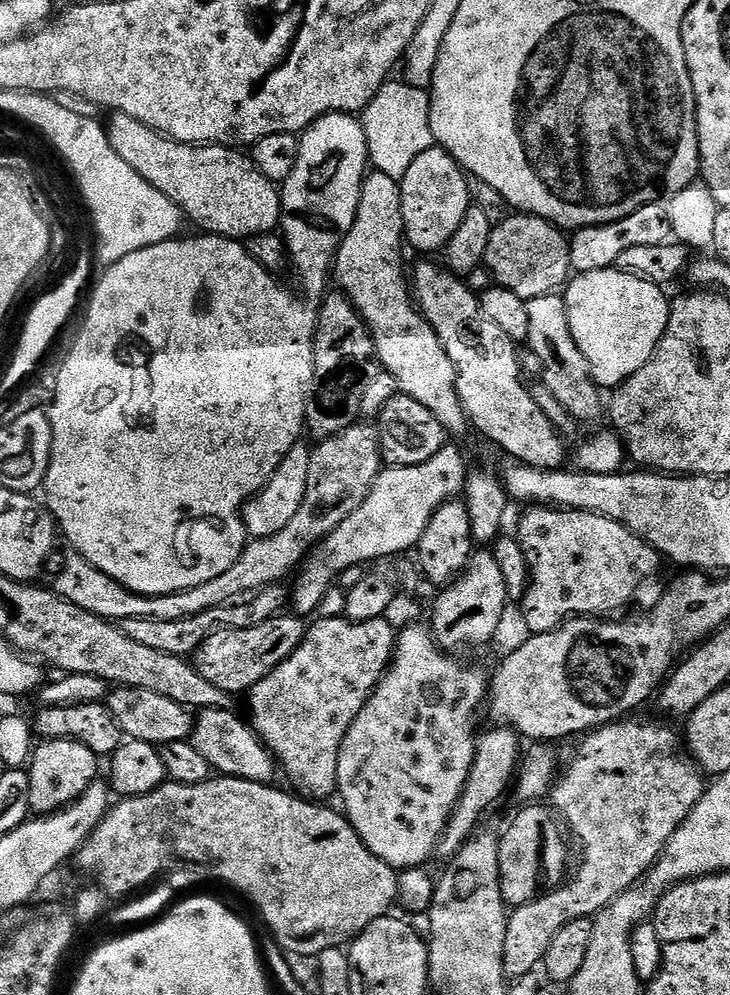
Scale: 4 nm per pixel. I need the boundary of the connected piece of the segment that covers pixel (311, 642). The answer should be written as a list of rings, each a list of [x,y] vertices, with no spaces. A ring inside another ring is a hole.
[[[339,615],[332,616],[329,620],[320,620],[316,625],[309,627],[304,634],[304,640],[298,646],[298,650],[294,650],[294,654],[290,654],[290,658],[286,658],[286,662],[279,664],[277,668],[270,674],[266,674],[266,678],[262,678],[262,682],[258,682],[252,691],[247,693],[248,708],[252,711],[250,715],[250,723],[257,734],[260,735],[260,741],[269,748],[276,757],[276,763],[288,775],[288,780],[293,784],[291,787],[295,789],[301,797],[311,798],[313,801],[320,802],[325,798],[323,796],[333,795],[336,792],[336,771],[338,770],[338,754],[342,742],[346,738],[346,734],[350,730],[350,726],[354,722],[354,718],[358,718],[358,714],[362,710],[362,706],[371,696],[372,691],[380,684],[385,672],[388,670],[388,665],[391,664],[393,655],[396,650],[396,638],[398,635],[397,629],[392,629],[391,619],[381,618],[371,620],[370,622],[352,623],[347,618],[341,618]]]

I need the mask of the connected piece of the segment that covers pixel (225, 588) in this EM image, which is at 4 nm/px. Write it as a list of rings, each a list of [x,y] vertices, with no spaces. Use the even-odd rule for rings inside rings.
[[[371,423],[351,424],[337,436],[319,441],[312,448],[309,488],[298,514],[278,534],[249,539],[245,543],[244,553],[236,559],[234,566],[230,566],[230,570],[226,570],[226,574],[218,574],[218,578],[210,578],[210,582],[202,582],[202,586],[194,586],[190,590],[161,596],[143,596],[131,592],[126,586],[110,578],[110,574],[98,570],[86,557],[72,550],[64,560],[64,569],[56,576],[54,591],[66,602],[80,606],[106,621],[158,618],[158,622],[178,622],[182,618],[194,618],[206,610],[223,608],[226,604],[259,592],[261,588],[279,585],[305,563],[306,557],[325,536],[329,536],[346,517],[358,510],[358,506],[362,506],[366,494],[370,494],[374,482],[380,476],[380,434],[373,425],[371,428],[368,424]]]

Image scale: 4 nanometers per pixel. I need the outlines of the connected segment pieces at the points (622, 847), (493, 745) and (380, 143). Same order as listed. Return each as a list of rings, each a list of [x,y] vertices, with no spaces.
[[[636,719],[617,720],[614,724],[606,724],[587,733],[581,739],[584,741],[573,750],[568,765],[565,768],[563,765],[562,775],[550,793],[550,804],[566,825],[567,831],[576,835],[580,843],[580,856],[584,861],[573,880],[571,877],[559,888],[545,892],[537,900],[511,909],[504,947],[505,977],[533,975],[537,971],[535,968],[539,969],[543,965],[546,950],[550,950],[550,942],[554,942],[562,926],[575,920],[595,917],[597,912],[613,904],[625,890],[639,884],[655,868],[671,836],[686,822],[687,816],[702,799],[706,776],[700,765],[682,747],[681,733],[679,736],[670,725],[659,724],[656,720]]]
[[[503,726],[489,727],[489,732],[479,737],[476,742],[476,753],[472,759],[470,766],[470,774],[466,778],[466,786],[462,790],[462,794],[458,798],[458,802],[454,806],[454,810],[448,819],[448,825],[444,828],[443,834],[440,836],[440,845],[436,847],[436,856],[441,861],[447,862],[453,860],[458,854],[458,850],[462,850],[462,846],[468,843],[468,839],[477,832],[481,827],[480,819],[499,802],[504,796],[504,791],[513,787],[514,781],[518,776],[518,769],[522,759],[522,745],[521,737],[512,728],[505,728]]]
[[[389,80],[364,108],[360,121],[367,138],[369,163],[375,171],[389,174],[398,182],[405,176],[411,162],[435,145],[430,130],[430,100],[431,95],[423,88]]]

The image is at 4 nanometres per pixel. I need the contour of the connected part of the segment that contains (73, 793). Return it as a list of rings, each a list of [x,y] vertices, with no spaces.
[[[46,740],[35,745],[26,771],[30,778],[30,806],[36,814],[58,812],[68,807],[92,784],[97,783],[96,771],[101,761],[82,742],[73,740]]]

